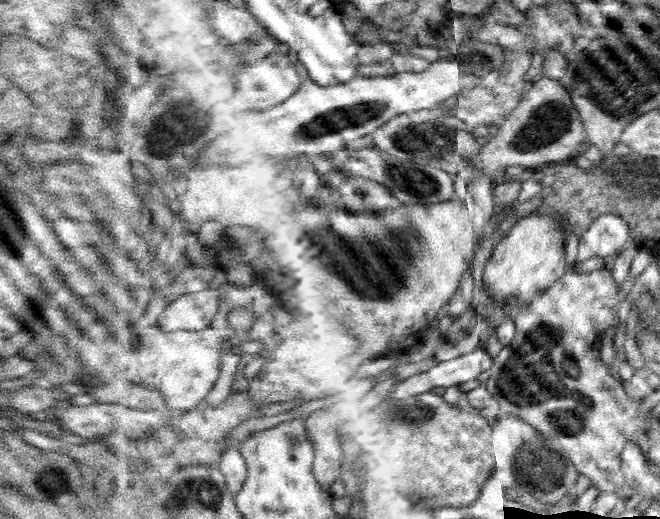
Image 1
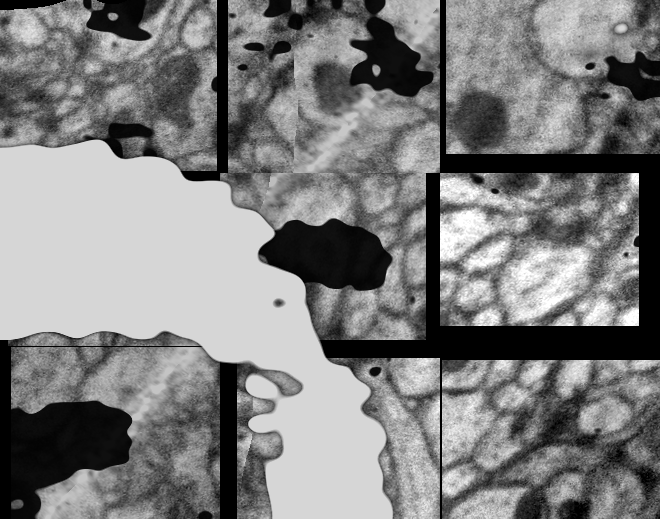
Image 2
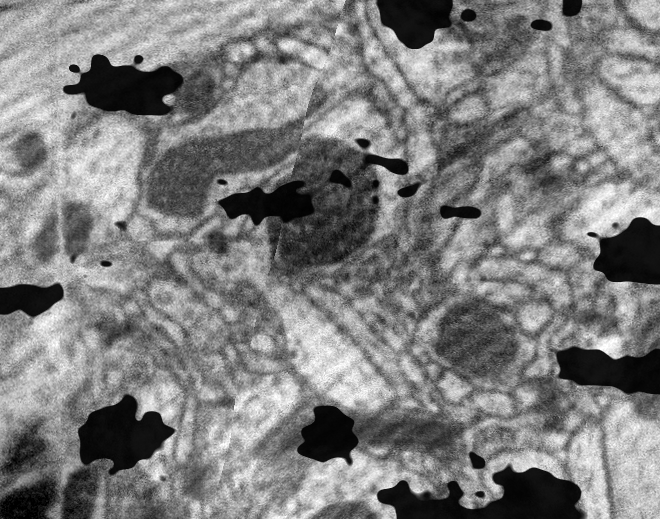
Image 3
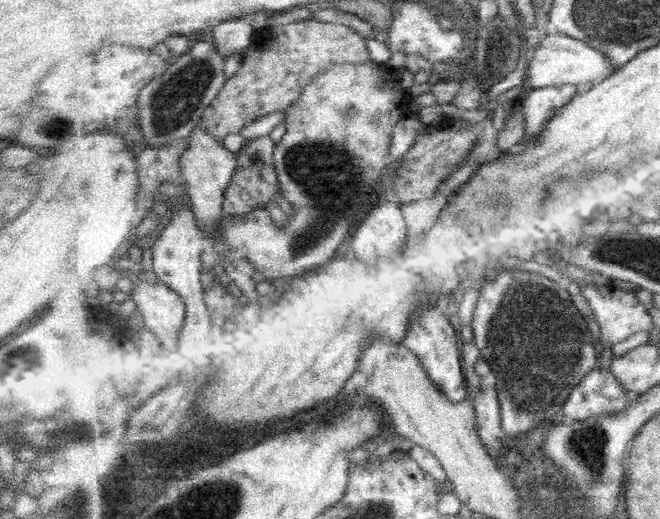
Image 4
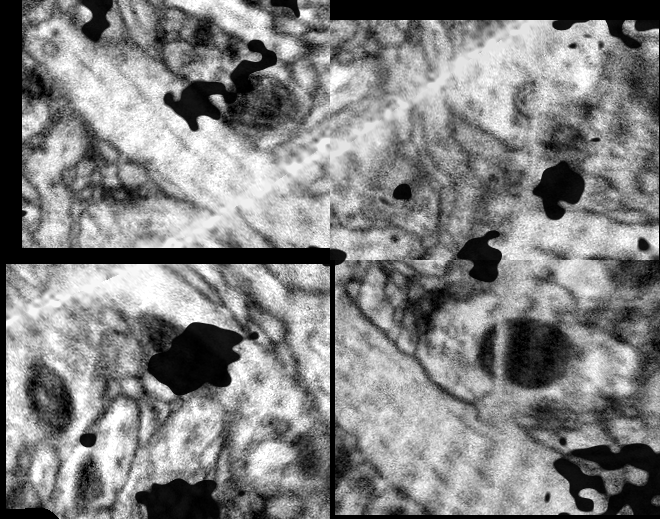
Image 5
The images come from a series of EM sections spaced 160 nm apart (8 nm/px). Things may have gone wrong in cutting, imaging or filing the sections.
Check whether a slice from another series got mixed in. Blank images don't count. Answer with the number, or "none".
2

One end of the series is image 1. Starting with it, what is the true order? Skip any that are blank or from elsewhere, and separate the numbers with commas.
1, 5, 4, 3

